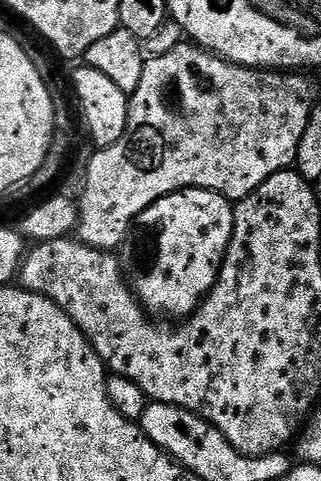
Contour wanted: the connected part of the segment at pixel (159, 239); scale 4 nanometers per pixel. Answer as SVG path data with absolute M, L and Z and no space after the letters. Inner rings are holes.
M183 188L143 211L129 240L140 252L139 260L131 268L129 264L129 280L137 286L137 299L148 313L160 312L160 317L179 322L202 304L223 268L234 221L232 201L204 188Z

